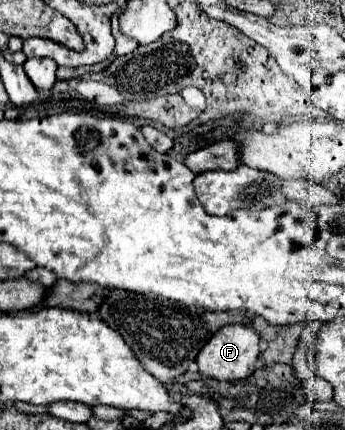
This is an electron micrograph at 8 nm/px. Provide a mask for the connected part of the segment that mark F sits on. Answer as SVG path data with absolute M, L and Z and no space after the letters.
M227 325L223 329L219 329L219 333L215 333L215 337L211 337L211 341L199 351L197 355L197 365L199 365L199 373L219 379L219 381L237 381L237 379L245 379L255 371L255 363L261 355L261 339L255 333L253 327L249 325Z

